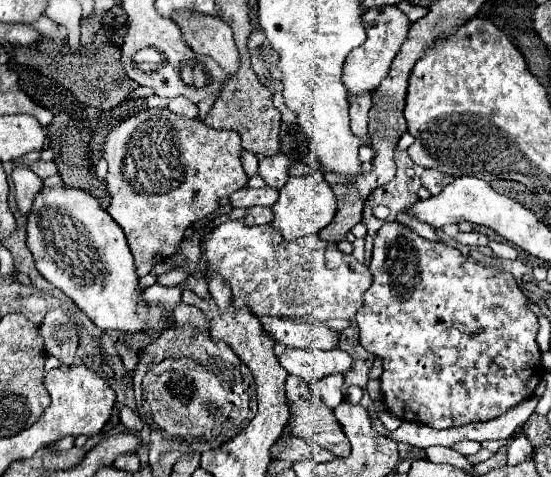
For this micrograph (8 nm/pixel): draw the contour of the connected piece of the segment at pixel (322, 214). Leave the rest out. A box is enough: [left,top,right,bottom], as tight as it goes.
[271,171,337,241]

